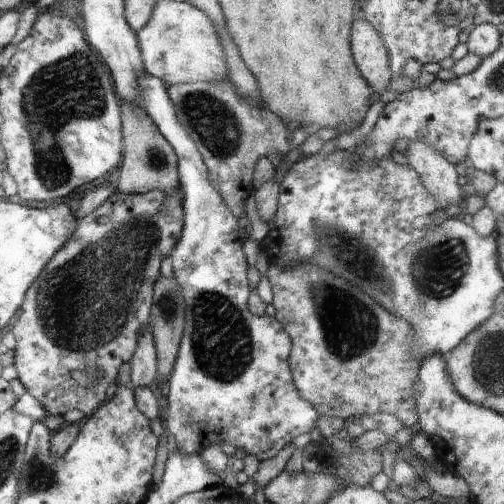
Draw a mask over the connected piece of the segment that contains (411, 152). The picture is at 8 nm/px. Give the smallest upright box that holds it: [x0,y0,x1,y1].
[405,141,465,208]

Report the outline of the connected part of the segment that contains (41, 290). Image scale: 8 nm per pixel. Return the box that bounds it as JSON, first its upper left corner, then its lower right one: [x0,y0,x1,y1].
[10,189,183,416]

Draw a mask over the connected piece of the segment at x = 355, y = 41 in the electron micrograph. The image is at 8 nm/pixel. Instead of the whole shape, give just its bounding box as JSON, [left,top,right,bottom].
[352,20,393,93]

